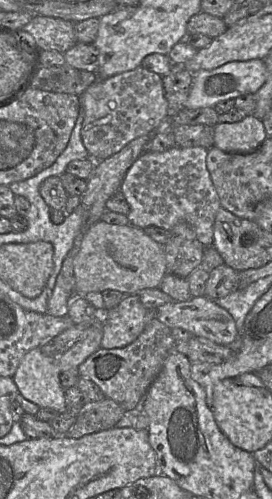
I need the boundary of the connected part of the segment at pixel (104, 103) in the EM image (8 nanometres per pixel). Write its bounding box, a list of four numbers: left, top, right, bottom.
[79,66,168,161]

